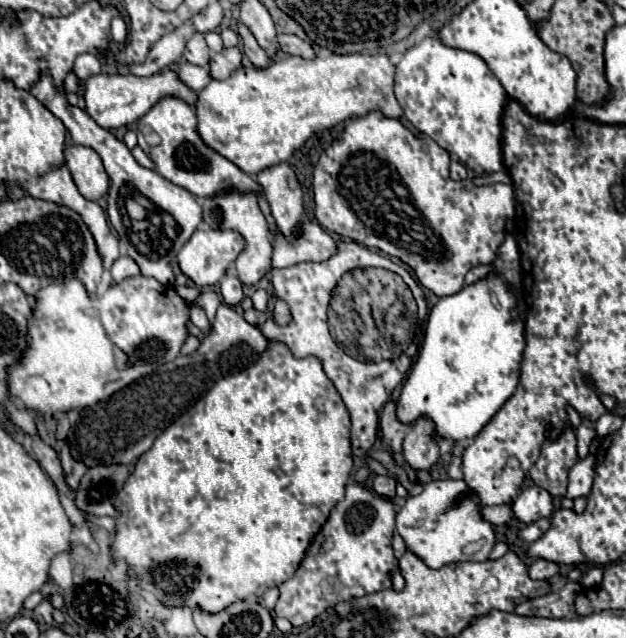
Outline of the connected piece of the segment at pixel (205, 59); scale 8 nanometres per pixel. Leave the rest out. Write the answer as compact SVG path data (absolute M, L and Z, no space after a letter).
M195 33L189 41L187 41L187 47L185 47L185 53L183 57L193 63L193 65L199 65L199 67L207 67L209 65L209 57L211 57L211 51L203 39L201 33Z

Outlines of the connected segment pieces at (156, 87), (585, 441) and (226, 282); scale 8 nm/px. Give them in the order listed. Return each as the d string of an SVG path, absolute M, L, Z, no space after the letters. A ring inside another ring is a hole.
M163 71L151 77L135 77L135 75L93 75L87 81L87 113L93 117L97 125L103 129L117 129L139 121L161 97L181 97L187 105L197 103L197 93L191 91L175 71Z
M583 419L581 427L577 429L577 453L579 459L585 459L589 455L589 443L593 441L593 423Z
M227 275L221 281L221 297L223 297L225 305L229 305L233 309L239 309L241 299L243 299L243 285L235 275Z

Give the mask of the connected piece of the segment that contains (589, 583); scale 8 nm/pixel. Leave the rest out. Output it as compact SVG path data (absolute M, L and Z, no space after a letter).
M593 566L584 573L581 580L581 585L584 588L595 587L597 585L600 585L602 579L603 579L602 569L600 567Z

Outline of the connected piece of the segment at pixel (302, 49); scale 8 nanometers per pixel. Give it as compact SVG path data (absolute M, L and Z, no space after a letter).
M279 35L277 39L279 39L281 51L285 51L285 53L289 53L289 55L299 55L299 57L303 57L303 59L313 59L313 57L315 57L313 47L311 47L307 41L295 37L295 35Z

